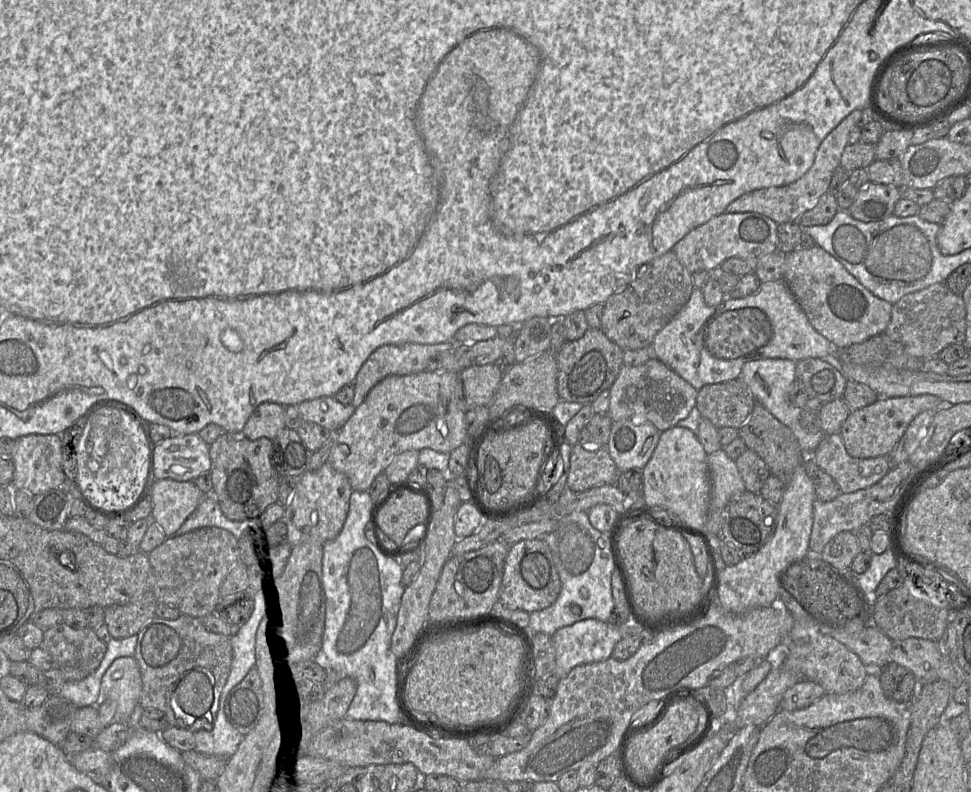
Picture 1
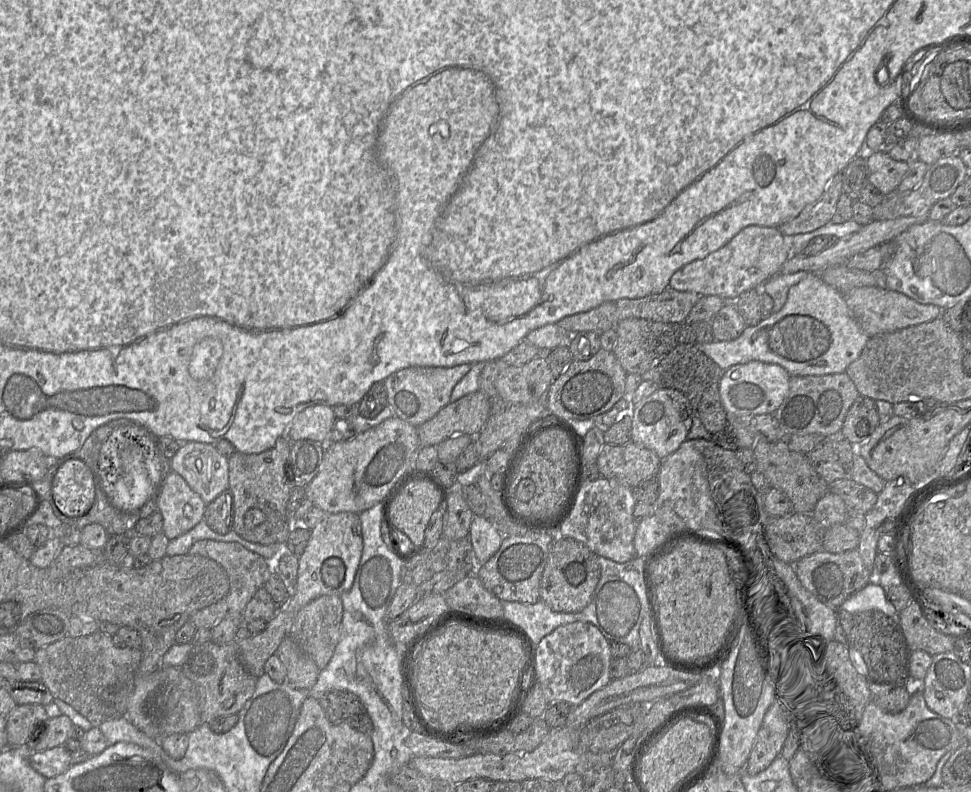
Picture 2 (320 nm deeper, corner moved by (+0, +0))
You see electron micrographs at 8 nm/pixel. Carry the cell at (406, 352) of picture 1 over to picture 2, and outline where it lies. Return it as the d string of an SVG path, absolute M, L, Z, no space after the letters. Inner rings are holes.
M461 364L453 367L414 366L401 369L384 380L388 403L397 417L418 427L450 403L453 388L470 368L471 364Z

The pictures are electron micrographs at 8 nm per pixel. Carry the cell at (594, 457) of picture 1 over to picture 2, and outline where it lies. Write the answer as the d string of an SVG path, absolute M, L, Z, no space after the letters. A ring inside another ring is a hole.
M629 442L622 446L604 444L596 465L605 479L616 479L630 488L641 481L655 478L661 459L651 450Z

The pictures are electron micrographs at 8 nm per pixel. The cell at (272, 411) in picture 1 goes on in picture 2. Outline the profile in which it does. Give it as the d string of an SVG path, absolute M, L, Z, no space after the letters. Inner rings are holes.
M309 406L294 417L285 436L290 441L313 440L327 444L335 420L336 416L331 406Z

